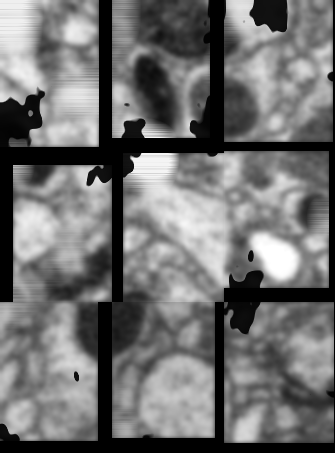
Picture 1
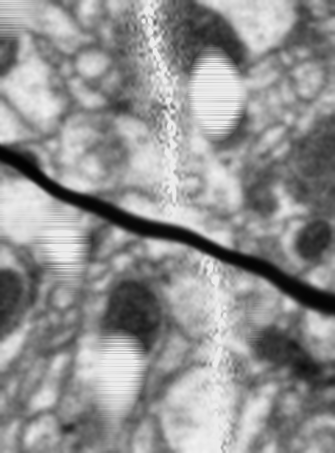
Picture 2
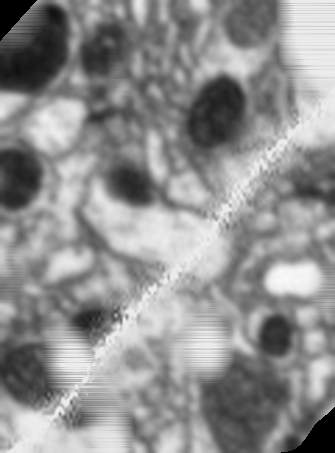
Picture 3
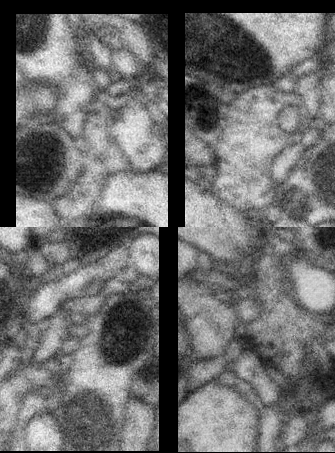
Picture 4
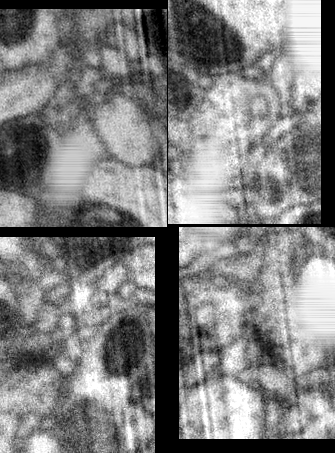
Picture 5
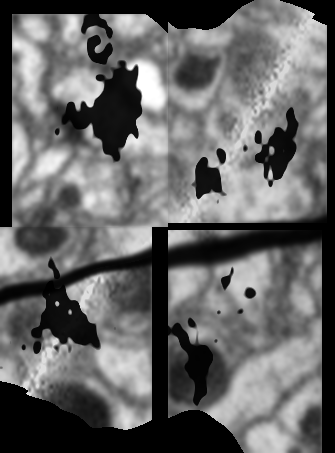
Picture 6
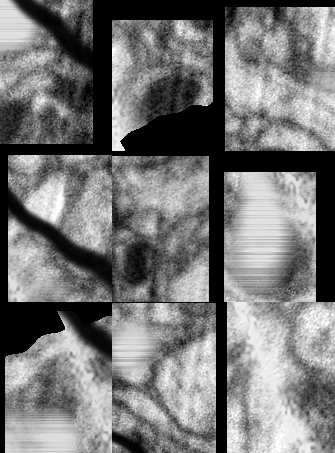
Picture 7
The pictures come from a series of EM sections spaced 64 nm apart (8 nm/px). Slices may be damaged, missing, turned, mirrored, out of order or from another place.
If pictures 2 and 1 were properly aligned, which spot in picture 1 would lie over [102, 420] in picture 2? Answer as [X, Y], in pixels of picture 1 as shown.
[84, 410]

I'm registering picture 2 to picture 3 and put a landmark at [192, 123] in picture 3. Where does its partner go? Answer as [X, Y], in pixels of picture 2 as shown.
[124, 297]

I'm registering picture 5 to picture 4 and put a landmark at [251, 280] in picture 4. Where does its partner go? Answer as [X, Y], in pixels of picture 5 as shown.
[252, 267]

